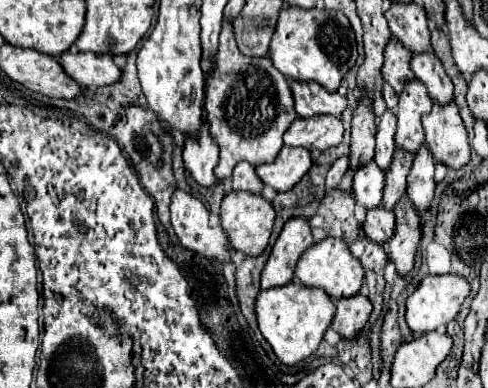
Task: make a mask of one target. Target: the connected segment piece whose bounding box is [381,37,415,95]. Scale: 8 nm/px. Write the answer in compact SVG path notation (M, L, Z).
M391 37L391 41L387 43L387 49L385 49L385 63L383 63L381 71L383 71L385 83L391 85L397 95L403 93L405 83L415 79L409 63L411 63L411 53L395 37Z

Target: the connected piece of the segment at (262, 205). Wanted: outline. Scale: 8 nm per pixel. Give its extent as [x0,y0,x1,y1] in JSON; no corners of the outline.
[221,191,275,257]

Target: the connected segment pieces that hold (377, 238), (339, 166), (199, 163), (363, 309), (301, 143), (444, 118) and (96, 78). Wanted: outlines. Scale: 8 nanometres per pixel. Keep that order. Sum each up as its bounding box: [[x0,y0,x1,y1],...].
[[363,207,395,245],[327,157,349,189],[183,121,219,187],[331,295,373,341],[285,115,343,151],[423,105,471,169],[61,53,121,87]]

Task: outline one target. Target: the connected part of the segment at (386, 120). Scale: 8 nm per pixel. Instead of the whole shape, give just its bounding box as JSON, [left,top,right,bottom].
[375,111,397,171]

